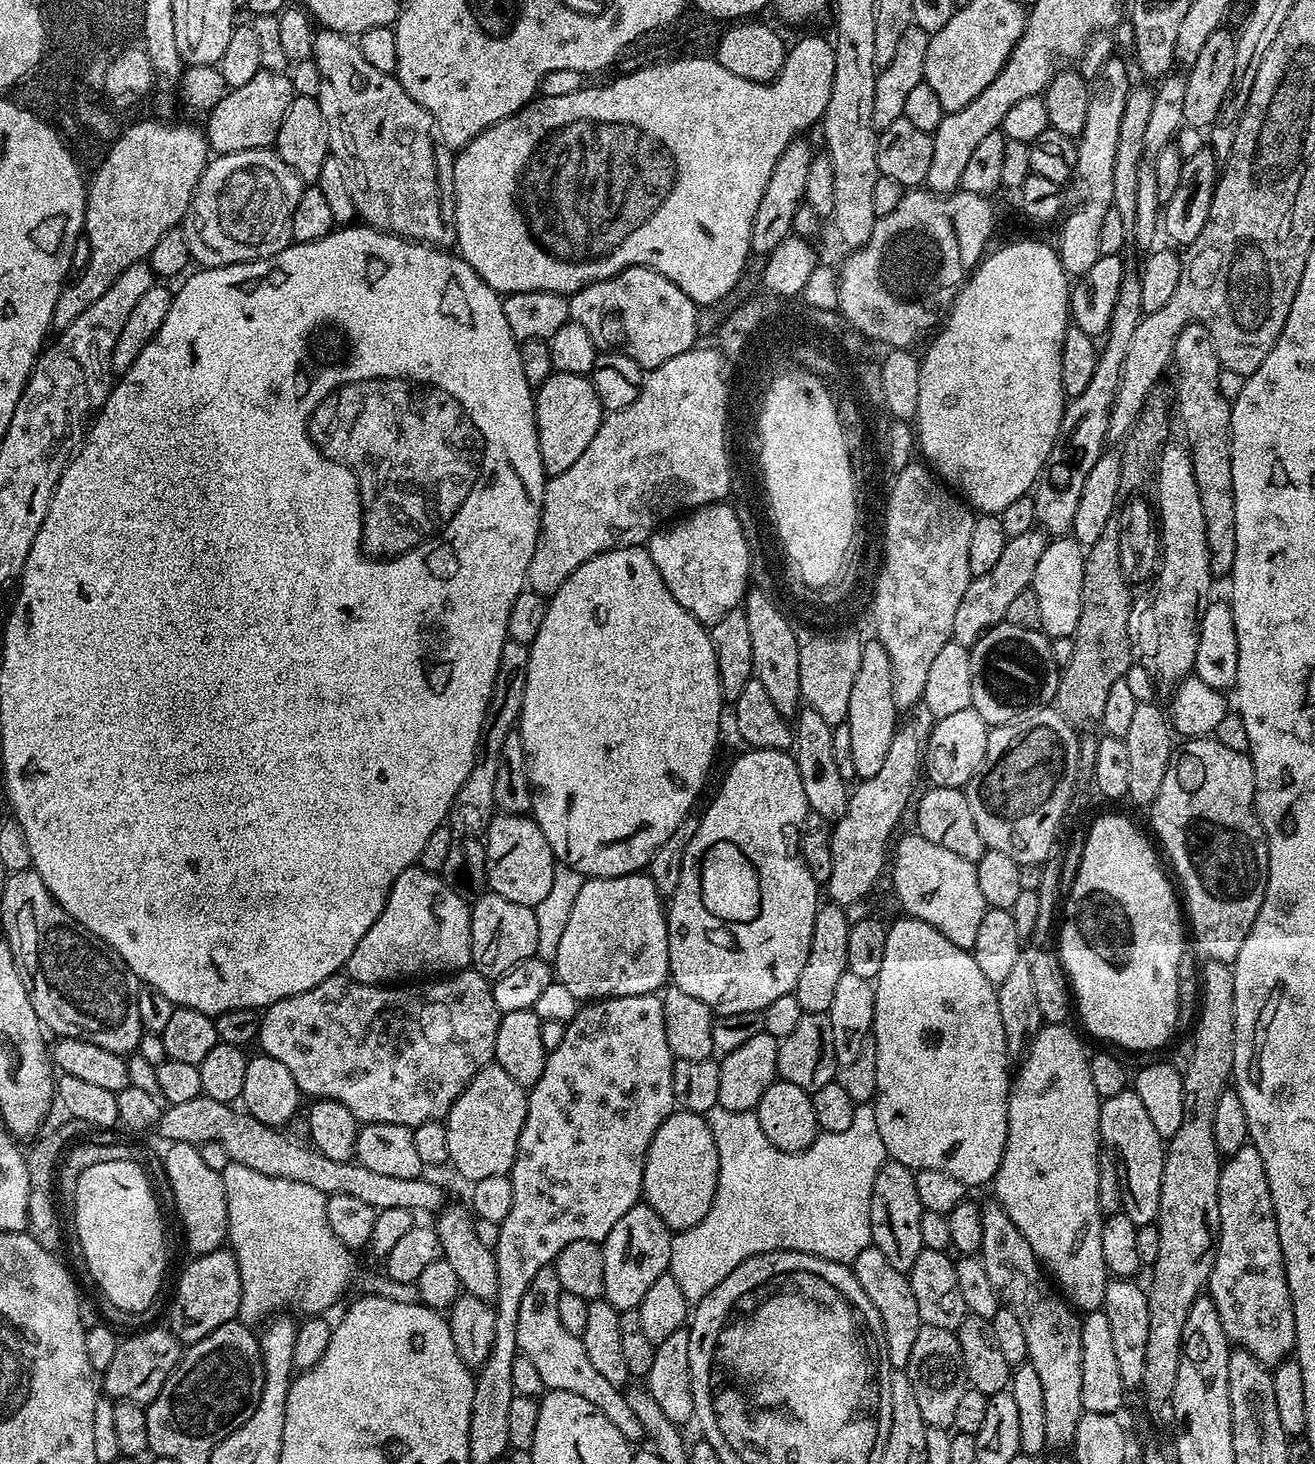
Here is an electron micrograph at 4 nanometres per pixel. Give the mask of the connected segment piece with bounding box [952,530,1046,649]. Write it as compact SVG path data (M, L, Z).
M1040 530L1008 539L1006 550L1002 550L1002 558L998 558L994 570L990 570L990 574L972 577L966 586L966 594L962 594L962 602L958 602L958 611L954 614L953 640L971 649L985 632L1004 620L1006 609L1010 607L1012 599L1017 594L1029 591L1034 569L1038 566L1038 558L1042 558L1045 543L1045 533Z

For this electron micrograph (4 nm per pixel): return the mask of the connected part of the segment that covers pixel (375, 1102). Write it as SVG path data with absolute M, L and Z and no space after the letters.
M461 970L445 975L443 978L432 978L427 982L408 982L403 986L387 984L363 984L350 979L346 974L337 974L326 978L326 982L318 982L314 990L306 990L302 994L294 994L290 998L282 998L270 1007L263 1009L260 1017L259 1051L263 1055L274 1058L290 1070L294 1082L305 1097L312 1096L316 1100L337 1100L354 1114L361 1125L377 1124L378 1122L394 1122L394 1126L406 1126L416 1129L424 1123L443 1121L454 1102L466 1090L466 1086L487 1064L493 1063L495 1054L495 1036L498 1034L502 1013L494 1002L492 984L489 977L475 970Z

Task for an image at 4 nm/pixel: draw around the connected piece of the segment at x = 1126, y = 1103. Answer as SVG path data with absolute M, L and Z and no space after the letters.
M1135 1090L1103 1097L1100 1101L1100 1142L1109 1148L1120 1164L1122 1186L1122 1212L1137 1226L1153 1223L1160 1214L1162 1170L1166 1144L1154 1130L1142 1098Z

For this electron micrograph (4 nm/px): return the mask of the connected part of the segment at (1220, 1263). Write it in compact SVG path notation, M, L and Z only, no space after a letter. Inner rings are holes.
M1250 1142L1221 1163L1218 1214L1220 1234L1216 1241L1216 1261L1206 1292L1218 1310L1218 1318L1222 1318L1219 1331L1237 1349L1254 1354L1261 1364L1280 1364L1284 1356L1293 1355L1296 1347L1292 1291L1288 1288L1284 1255L1278 1242L1266 1166L1262 1166L1262 1154Z

